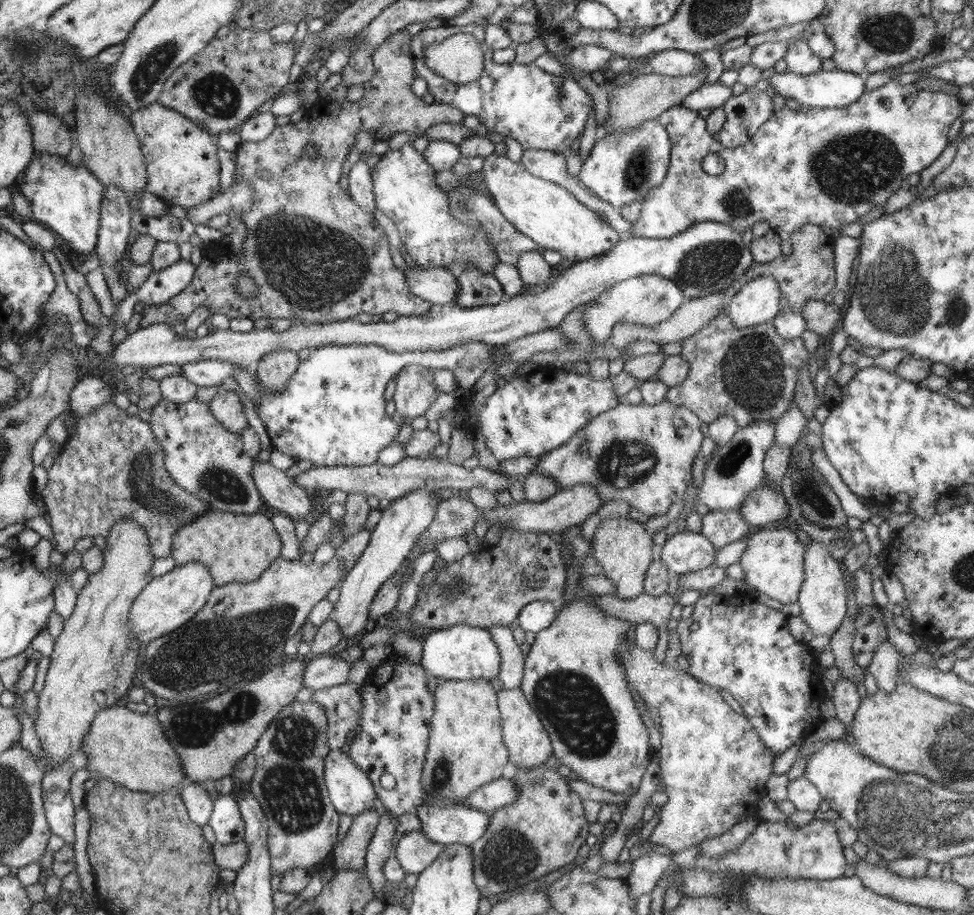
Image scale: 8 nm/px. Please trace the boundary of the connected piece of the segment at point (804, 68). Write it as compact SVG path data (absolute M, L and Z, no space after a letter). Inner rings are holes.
M792 38L783 59L786 61L787 70L800 76L810 76L822 70L821 58L810 50L804 39Z

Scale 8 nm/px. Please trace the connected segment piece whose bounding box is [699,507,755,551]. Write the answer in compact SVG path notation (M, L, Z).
M741 508L730 511L712 511L703 516L699 533L706 536L716 551L727 544L747 537L755 529L743 520Z

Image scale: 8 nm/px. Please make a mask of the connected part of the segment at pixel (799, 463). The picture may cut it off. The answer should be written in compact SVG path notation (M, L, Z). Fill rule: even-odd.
M804 437L792 448L790 452L790 464L788 465L788 478L792 480L792 492L796 500L800 503L802 517L810 520L812 523L822 528L834 528L847 524L847 517L841 508L841 501L830 483L824 479L822 473L818 472L816 465L812 463L812 455L815 452L813 448L807 446Z

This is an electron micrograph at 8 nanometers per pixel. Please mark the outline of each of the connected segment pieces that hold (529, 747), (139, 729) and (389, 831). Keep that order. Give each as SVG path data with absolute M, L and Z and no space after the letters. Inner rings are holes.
M518 687L499 690L497 705L501 716L503 741L509 752L509 761L517 768L534 768L544 764L553 754L551 740L538 715L528 704L522 689Z
M112 706L100 710L94 716L90 730L84 736L82 749L88 755L87 769L90 778L110 779L136 792L160 794L172 788L181 788L186 783L202 785L208 796L214 800L218 790L214 782L193 782L182 771L182 759L176 747L164 733L162 723L153 711L140 713L127 707Z
M381 815L367 849L364 867L366 879L371 883L375 896L382 895L385 887L389 886L383 867L386 860L394 854L394 836L396 834L392 818Z

